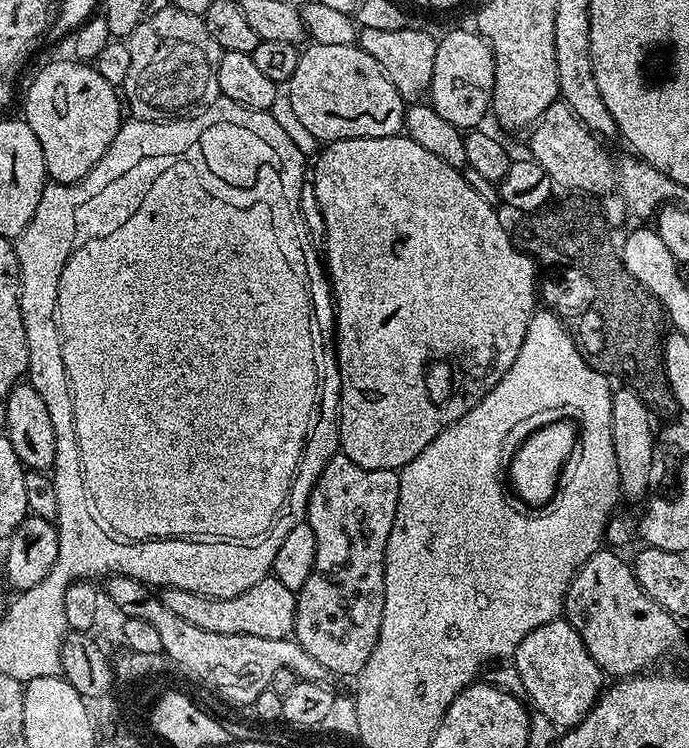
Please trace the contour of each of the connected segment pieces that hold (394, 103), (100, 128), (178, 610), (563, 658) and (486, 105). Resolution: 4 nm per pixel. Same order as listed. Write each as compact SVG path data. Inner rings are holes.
M309 43L288 80L288 108L292 116L319 142L386 138L404 132L406 102L386 78L382 66L356 44L322 46Z
M75 58L52 60L32 80L24 96L24 119L44 151L44 170L49 181L76 184L106 154L122 123L122 96L117 85L106 82L91 63Z
M271 574L234 598L211 600L202 594L190 594L190 590L177 588L163 589L159 598L162 606L167 606L176 617L214 634L250 634L254 638L287 640L296 626L296 593L286 590L286 586Z
M563 618L546 622L542 626L538 626L538 630L530 630L530 634L526 634L526 638L522 638L522 642L518 646L514 663L518 674L522 674L524 696L527 697L530 704L530 699L532 699L531 707L535 711L546 714L546 718L550 718L550 722L560 730L575 728L577 724L581 724L588 711L600 699L600 693L606 684L604 672L598 666L598 662L594 662L594 658L590 658L578 630L574 630L574 626L570 626L568 621Z
M456 28L439 37L434 54L434 78L430 89L430 103L450 126L461 130L481 127L484 115L489 115L494 94L494 58L492 45L475 30Z

